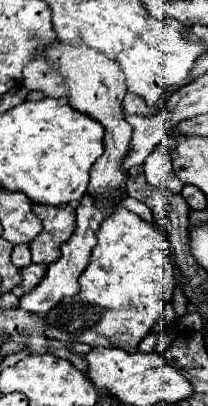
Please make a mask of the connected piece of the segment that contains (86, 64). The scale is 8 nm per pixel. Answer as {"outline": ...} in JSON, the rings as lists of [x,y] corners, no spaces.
{"outline":[[[60,42],[60,46],[50,46],[42,54],[38,54],[26,68],[24,68],[24,82],[28,90],[42,90],[46,96],[56,96],[56,94],[68,94],[70,104],[96,118],[104,128],[104,154],[92,164],[90,170],[90,184],[88,184],[88,196],[94,200],[94,206],[112,206],[120,202],[116,194],[126,192],[126,182],[128,174],[122,170],[122,162],[128,154],[130,138],[132,138],[132,126],[124,120],[124,110],[122,102],[126,96],[126,82],[124,82],[124,72],[120,66],[106,58],[104,54],[84,48],[84,46],[68,46]]]}

